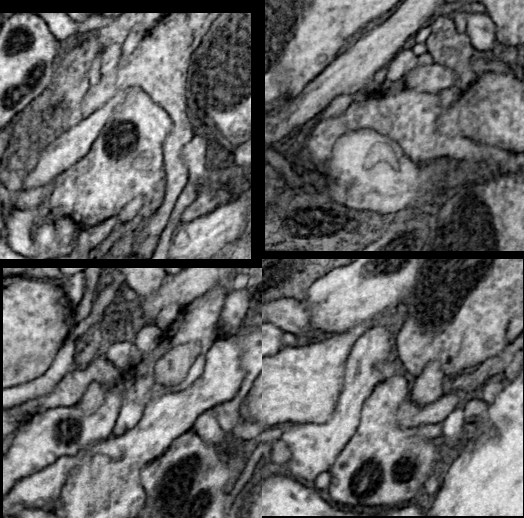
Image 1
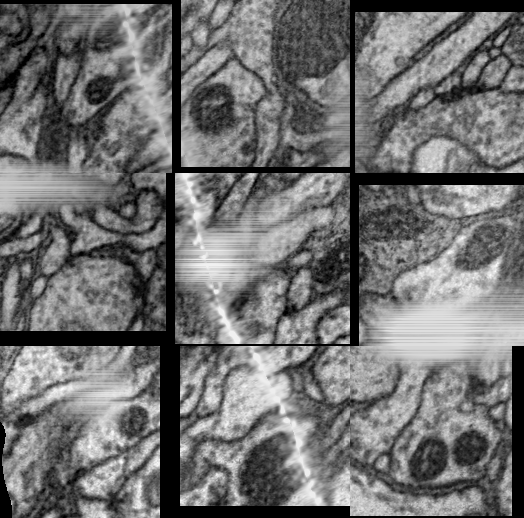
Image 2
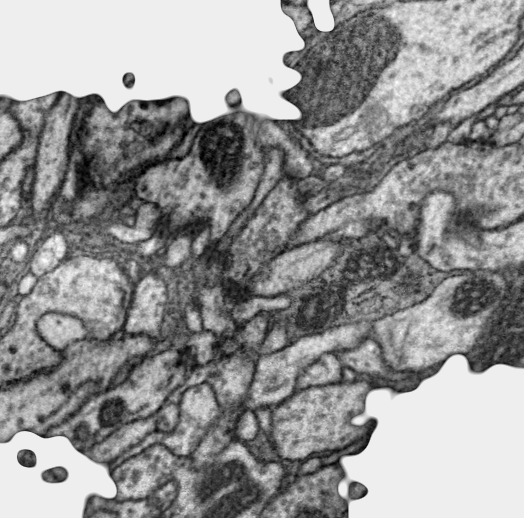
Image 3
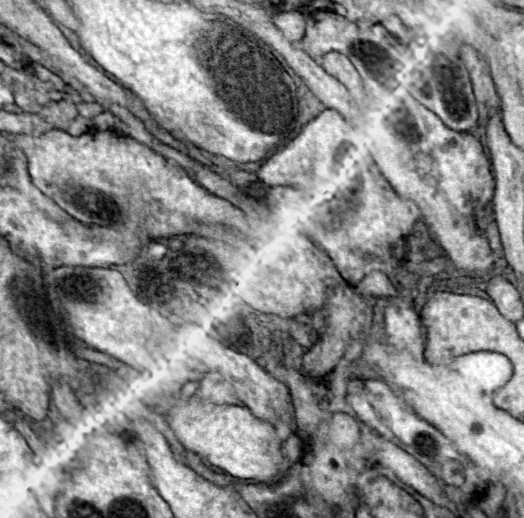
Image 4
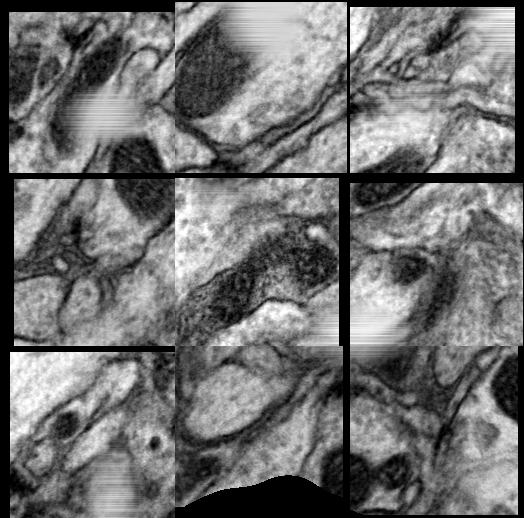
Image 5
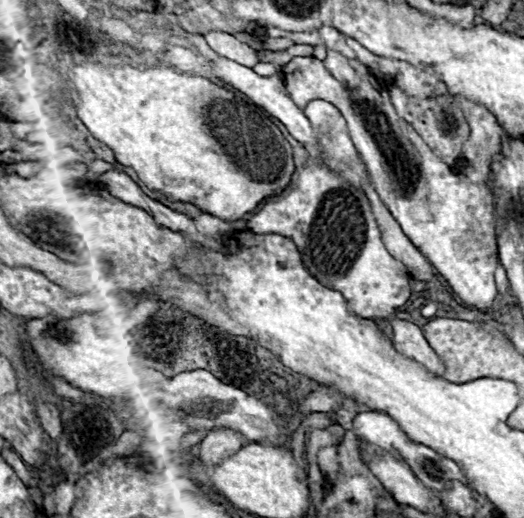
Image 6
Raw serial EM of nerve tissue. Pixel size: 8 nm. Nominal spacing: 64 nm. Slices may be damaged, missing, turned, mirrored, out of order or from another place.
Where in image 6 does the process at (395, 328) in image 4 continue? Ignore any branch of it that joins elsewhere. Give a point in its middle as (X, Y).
(338, 243)

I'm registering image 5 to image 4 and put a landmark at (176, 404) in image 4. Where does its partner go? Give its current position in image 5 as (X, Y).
(291, 359)

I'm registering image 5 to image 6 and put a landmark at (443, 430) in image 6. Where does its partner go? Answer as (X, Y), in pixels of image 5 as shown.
(54, 386)

